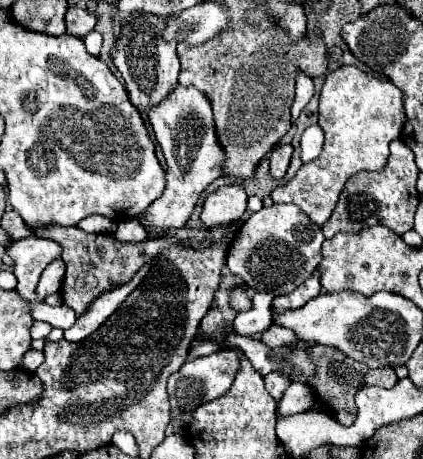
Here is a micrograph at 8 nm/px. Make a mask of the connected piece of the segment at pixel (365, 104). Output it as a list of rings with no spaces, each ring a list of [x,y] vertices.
[[[342,65],[336,71],[332,71],[325,79],[319,97],[318,125],[322,127],[325,135],[320,155],[318,155],[318,159],[315,159],[316,161],[302,165],[295,177],[285,186],[281,185],[272,191],[274,203],[298,205],[304,213],[308,213],[308,217],[316,225],[324,225],[328,221],[328,217],[332,215],[332,211],[338,203],[338,195],[340,195],[340,191],[342,191],[342,187],[344,187],[344,183],[348,181],[350,175],[354,175],[356,171],[362,171],[362,169],[380,171],[386,165],[388,145],[390,145],[390,141],[400,137],[402,125],[404,125],[402,97],[404,97],[402,91],[394,83],[372,77],[364,71],[360,71],[358,67]]]

